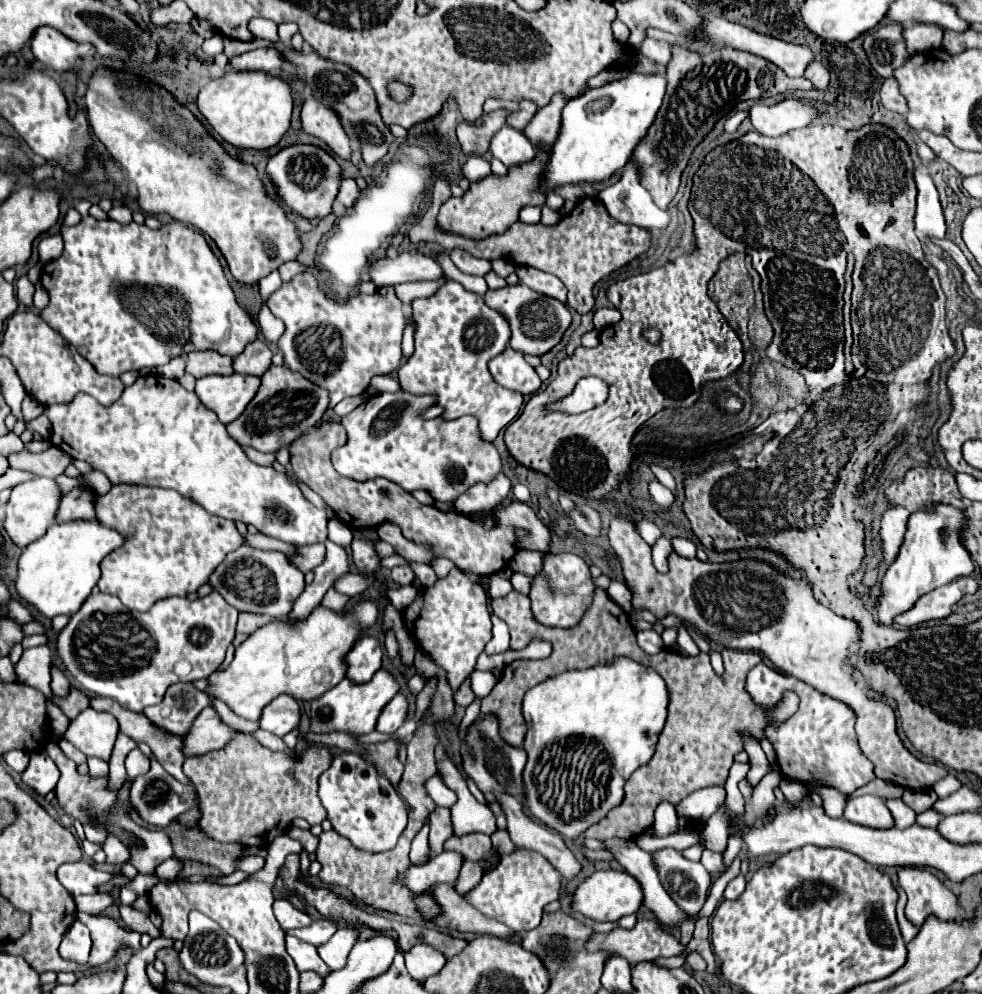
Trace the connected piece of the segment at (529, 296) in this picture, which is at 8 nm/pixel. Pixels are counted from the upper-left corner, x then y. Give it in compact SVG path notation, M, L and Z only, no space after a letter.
M522 283L506 285L500 291L488 291L484 295L484 301L488 307L498 311L508 321L510 331L512 331L510 347L516 347L518 351L524 351L528 355L548 353L552 347L556 347L562 341L566 329L572 323L572 315L566 305L562 305L560 301L556 301L552 297L536 293L534 289L530 289Z

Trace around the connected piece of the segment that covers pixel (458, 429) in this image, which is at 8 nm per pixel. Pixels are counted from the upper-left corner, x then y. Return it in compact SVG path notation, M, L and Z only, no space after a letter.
M400 387L396 393L380 393L370 397L364 405L342 417L340 421L348 431L348 443L332 453L332 463L338 473L356 481L384 477L398 483L406 491L424 489L436 501L456 501L456 497L462 495L472 483L492 479L492 475L500 471L500 453L494 443L482 439L478 421L474 417L460 417L454 421L424 419L422 413L432 405L436 405L434 395L414 395Z

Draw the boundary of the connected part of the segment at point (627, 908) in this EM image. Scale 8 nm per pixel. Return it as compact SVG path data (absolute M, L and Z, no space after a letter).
M596 871L592 877L588 877L576 891L574 891L574 903L572 907L580 911L582 915L594 919L594 921L618 921L624 915L636 913L644 901L642 885L626 871Z

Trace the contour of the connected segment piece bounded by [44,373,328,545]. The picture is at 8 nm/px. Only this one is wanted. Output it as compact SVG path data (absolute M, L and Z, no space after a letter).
M160 373L144 375L138 377L134 385L126 387L122 397L108 407L96 403L88 395L78 395L72 403L46 407L44 413L52 423L52 445L68 453L72 459L82 459L94 465L94 469L106 473L114 485L130 483L174 489L200 503L210 515L250 523L260 533L292 545L314 545L328 539L326 511L314 507L284 473L252 463L242 447L228 435L226 425L218 421L216 413L206 409L196 393L186 391L174 379Z

